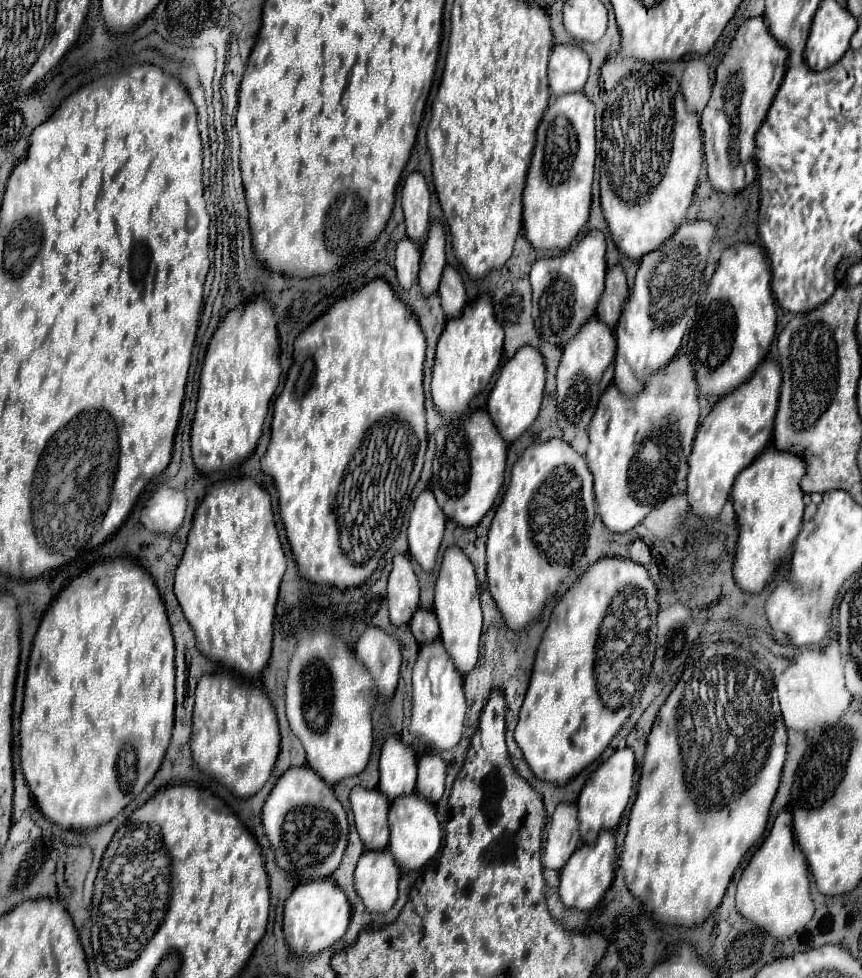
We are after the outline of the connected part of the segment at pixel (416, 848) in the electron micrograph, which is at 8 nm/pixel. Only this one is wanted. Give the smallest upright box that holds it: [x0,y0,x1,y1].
[387,794,443,872]

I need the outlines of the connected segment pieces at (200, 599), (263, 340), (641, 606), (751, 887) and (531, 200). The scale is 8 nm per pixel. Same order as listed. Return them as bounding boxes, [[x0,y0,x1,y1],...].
[[175,478,287,678],[191,298,281,474],[515,558,657,784],[737,808,815,940],[523,92,595,250]]

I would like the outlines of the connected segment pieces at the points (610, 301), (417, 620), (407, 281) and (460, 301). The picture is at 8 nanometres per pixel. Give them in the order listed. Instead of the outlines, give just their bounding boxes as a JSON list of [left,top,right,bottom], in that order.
[[597,266,629,328],[409,608,439,644],[395,238,421,290],[439,266,467,320]]

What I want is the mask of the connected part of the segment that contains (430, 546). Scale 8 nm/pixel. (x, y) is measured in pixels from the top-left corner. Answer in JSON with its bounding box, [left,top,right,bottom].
[409,490,445,572]

